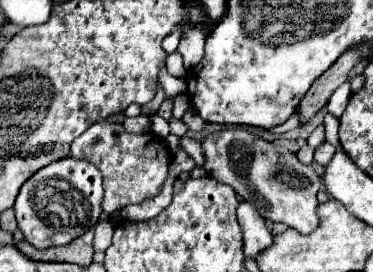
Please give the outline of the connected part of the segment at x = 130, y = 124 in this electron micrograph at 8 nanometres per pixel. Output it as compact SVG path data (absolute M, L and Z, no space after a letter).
M145 116L125 118L123 126L125 126L127 132L133 132L133 134L141 134L141 132L149 132L149 130L151 130L151 122L149 122Z

